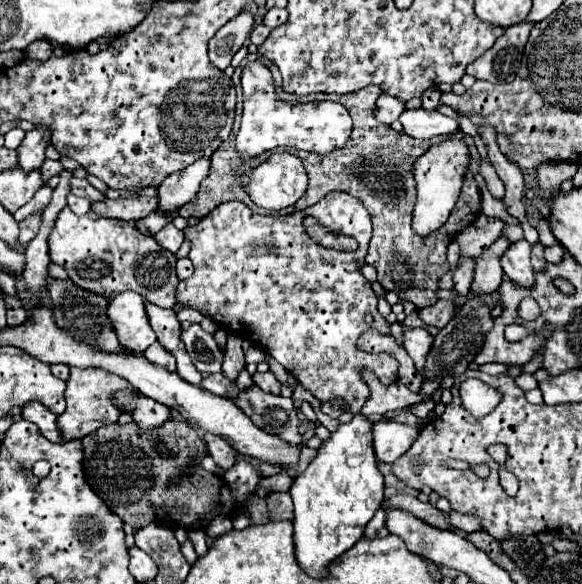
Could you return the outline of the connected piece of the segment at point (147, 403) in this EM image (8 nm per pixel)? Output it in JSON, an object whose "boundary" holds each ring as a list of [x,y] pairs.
{"boundary":[[[118,392],[114,396],[114,400],[118,402],[118,406],[126,412],[130,412],[134,416],[134,422],[142,428],[142,430],[154,430],[156,426],[160,426],[162,422],[168,420],[170,416],[170,408],[164,404],[158,404],[150,398],[144,398],[144,394],[136,394],[136,392]]]}

